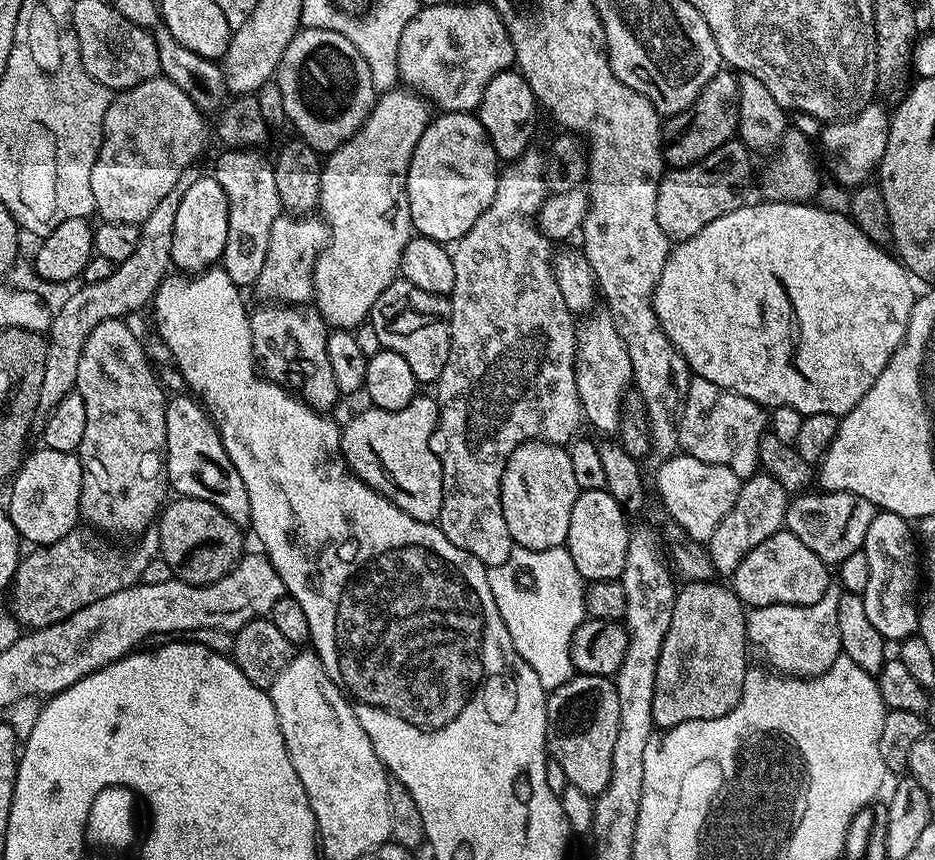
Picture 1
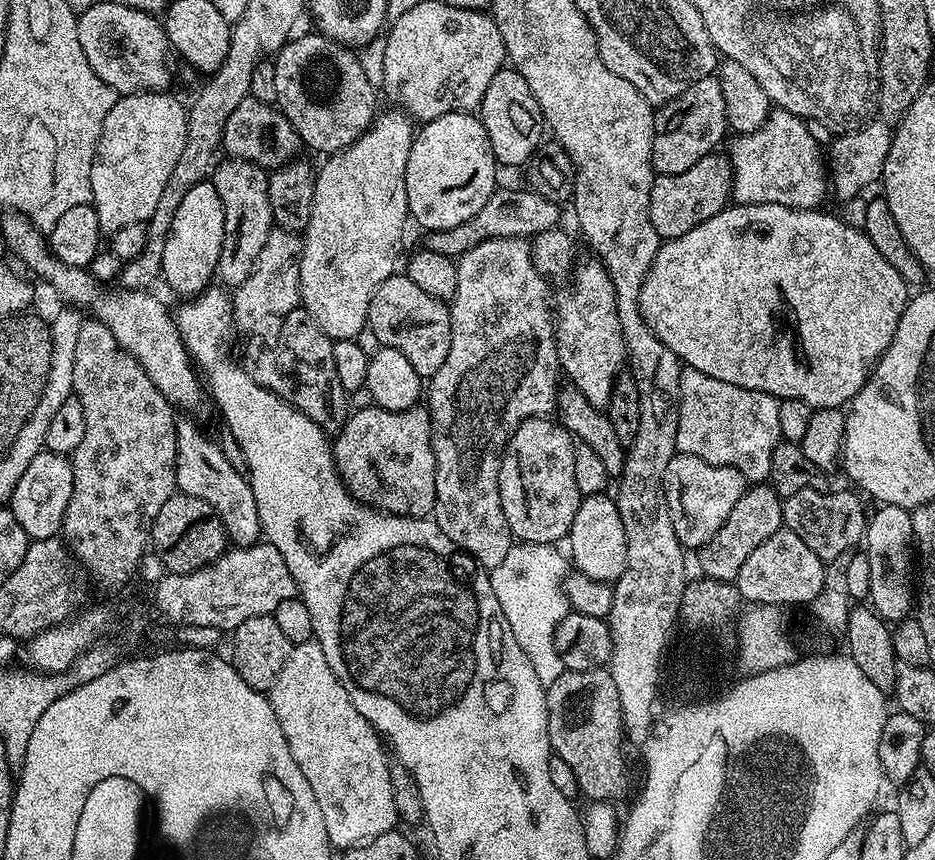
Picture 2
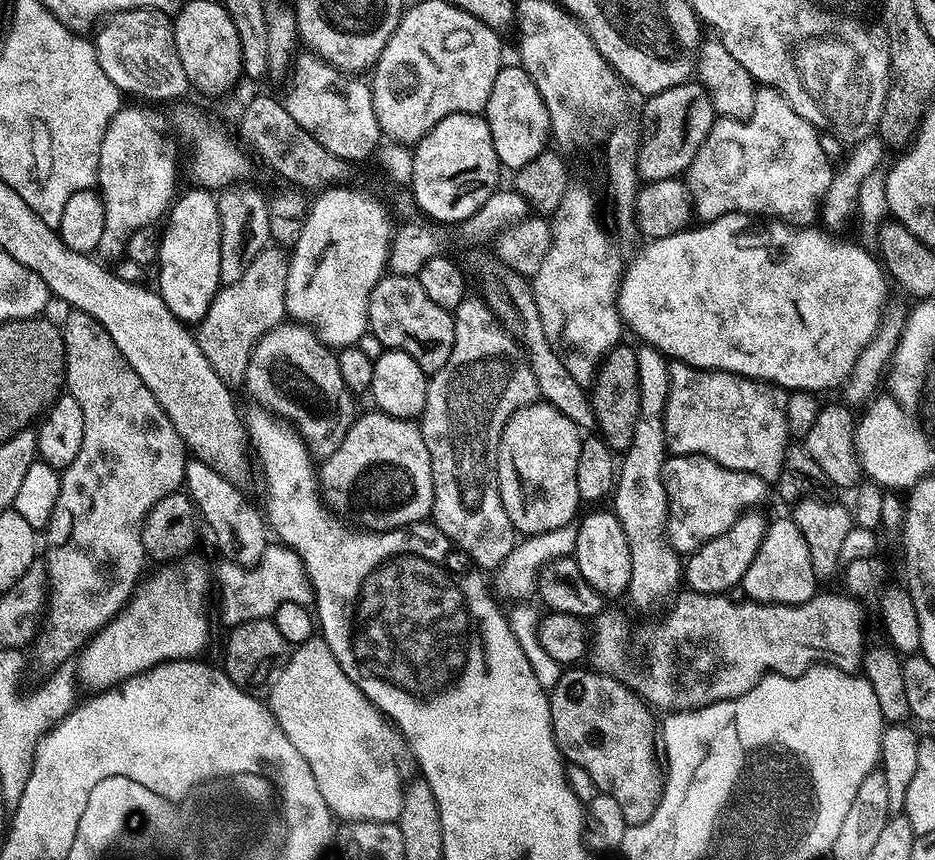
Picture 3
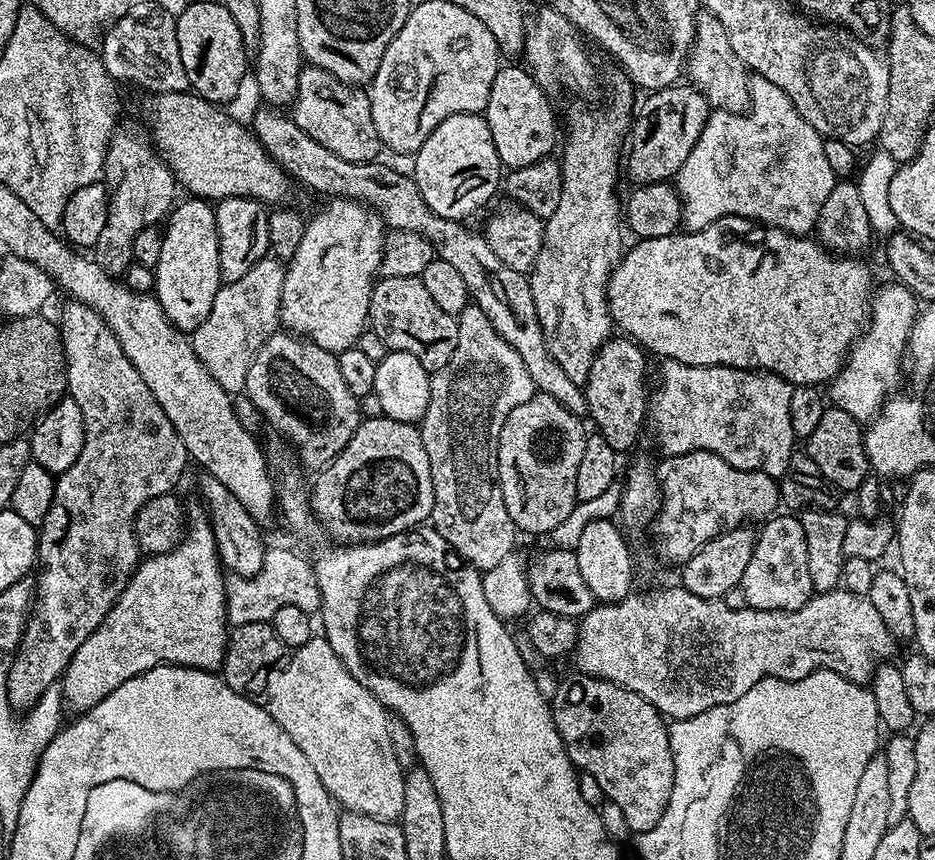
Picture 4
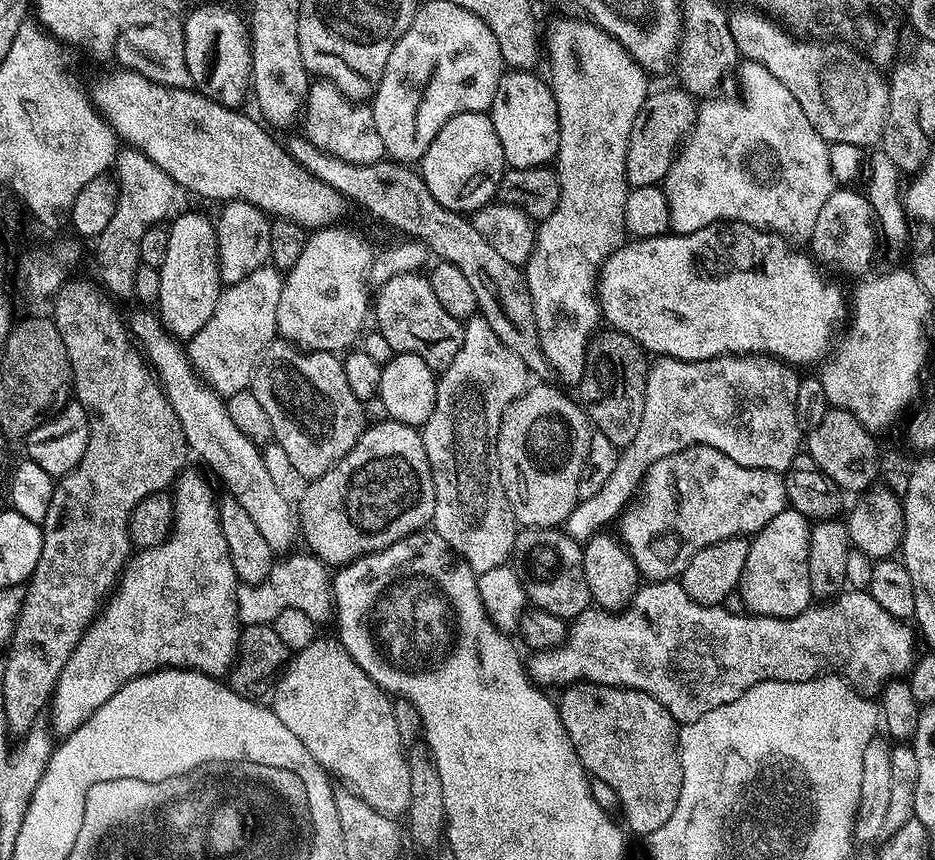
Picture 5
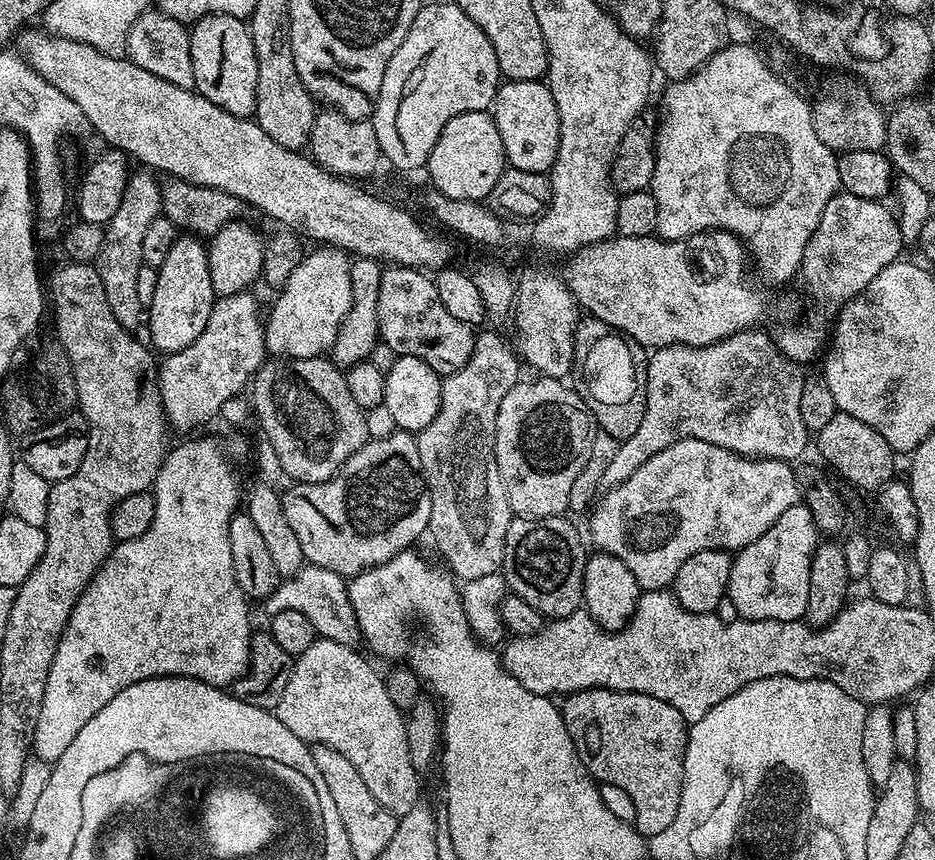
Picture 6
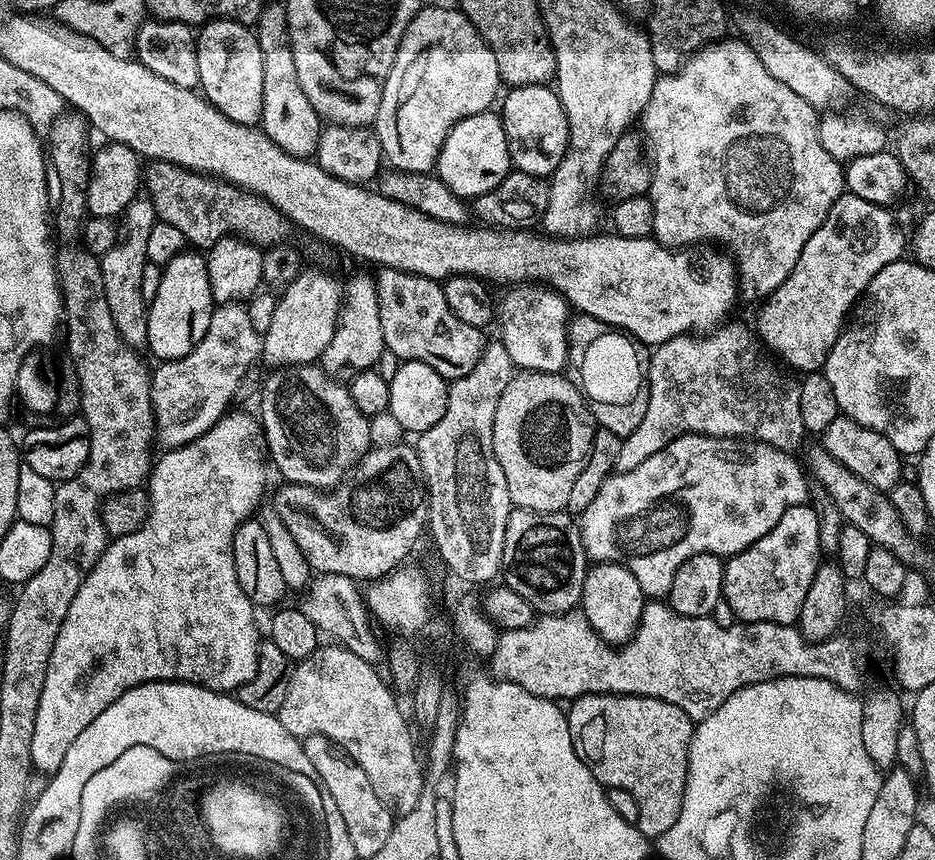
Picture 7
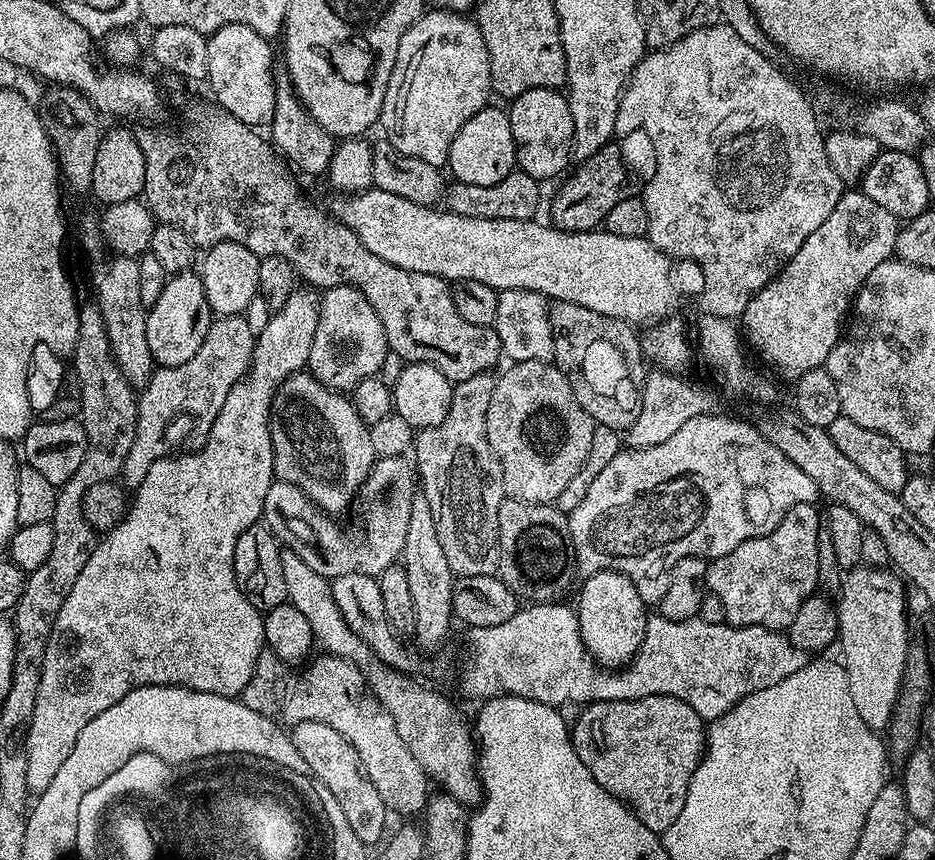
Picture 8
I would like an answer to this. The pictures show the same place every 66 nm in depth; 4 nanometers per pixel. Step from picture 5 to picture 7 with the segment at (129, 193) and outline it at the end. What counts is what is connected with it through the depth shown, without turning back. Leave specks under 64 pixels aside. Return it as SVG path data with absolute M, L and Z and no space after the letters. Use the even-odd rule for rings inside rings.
M147 198L133 200L125 208L122 217L123 238L117 239L116 245L109 248L105 256L100 257L102 286L106 286L106 303L110 305L114 326L118 326L118 334L135 350L143 349L148 343L149 301L142 298L142 270L148 263L146 238L150 235L150 226L154 226L157 219L151 200Z

